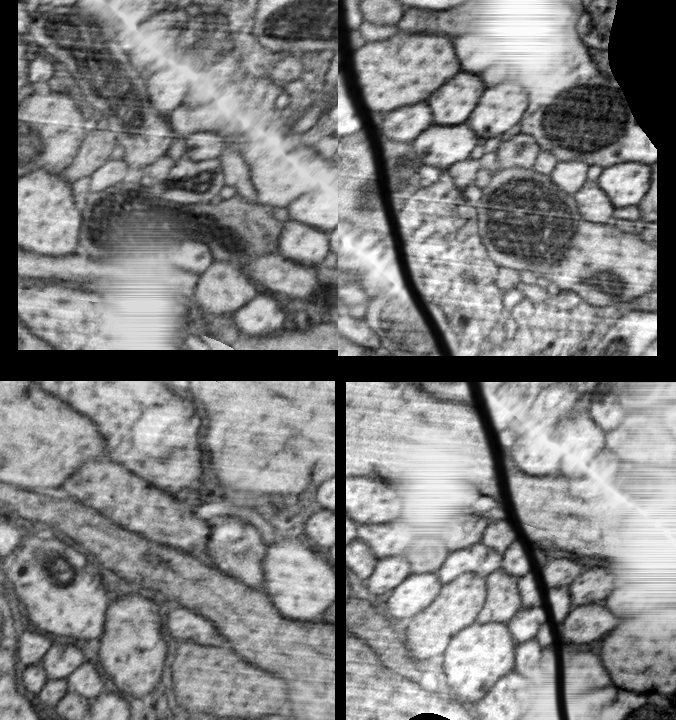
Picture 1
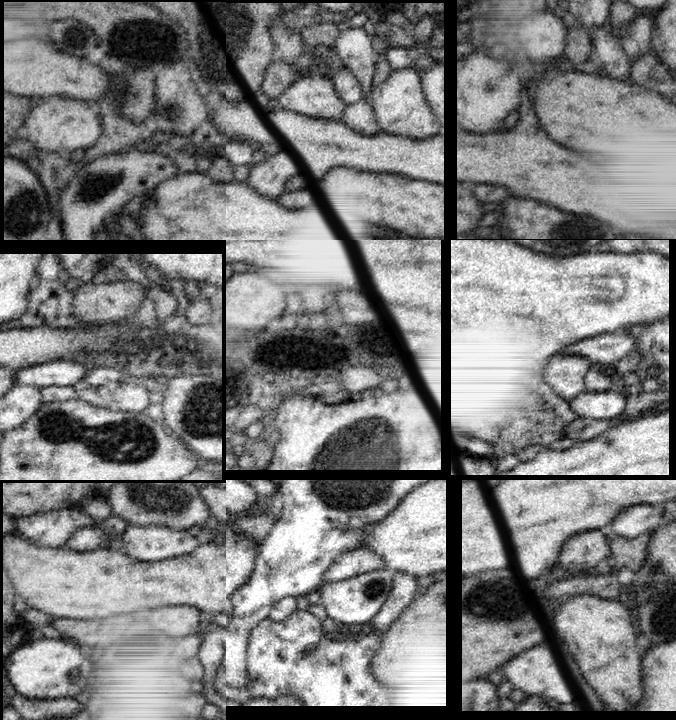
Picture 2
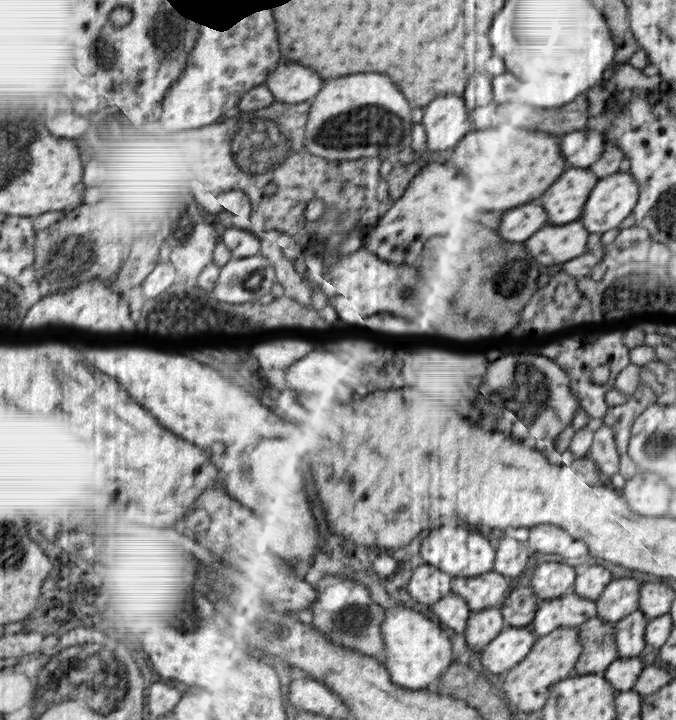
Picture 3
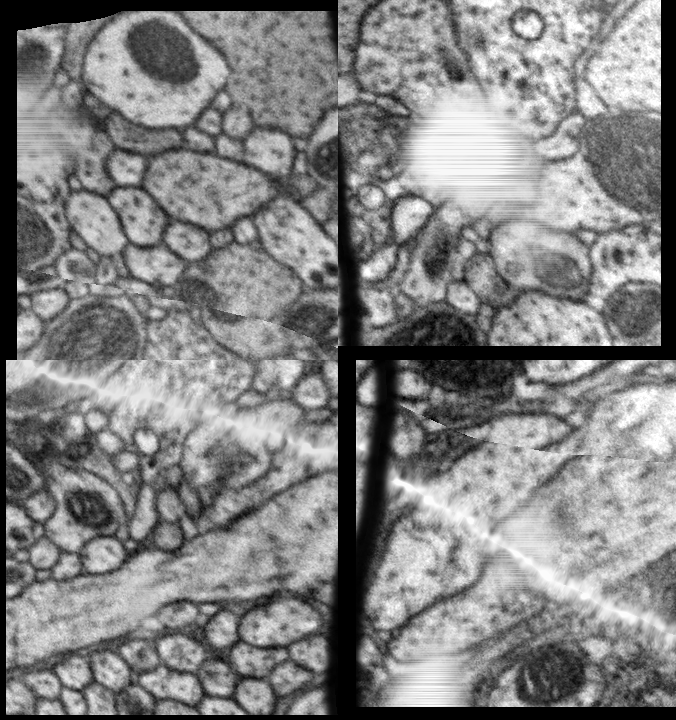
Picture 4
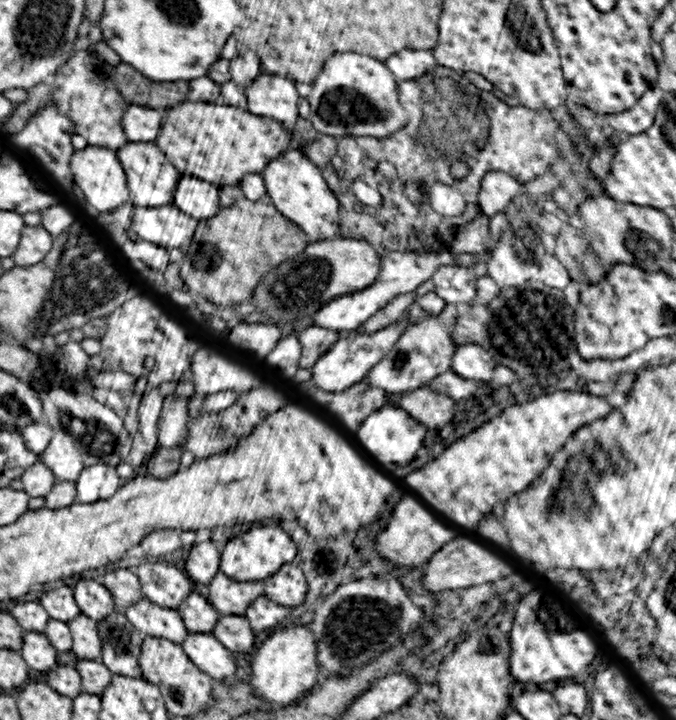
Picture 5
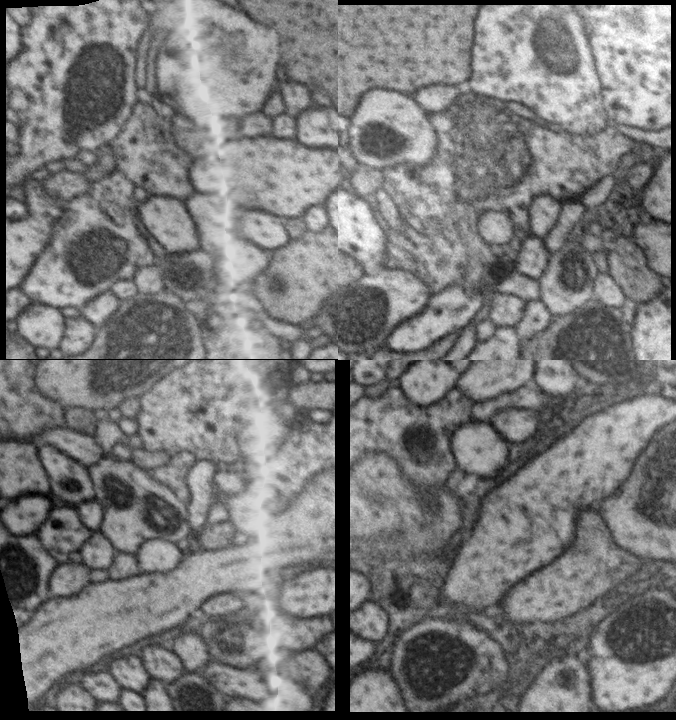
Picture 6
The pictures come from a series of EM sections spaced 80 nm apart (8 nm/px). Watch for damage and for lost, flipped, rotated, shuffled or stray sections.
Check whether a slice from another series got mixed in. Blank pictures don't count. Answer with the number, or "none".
2

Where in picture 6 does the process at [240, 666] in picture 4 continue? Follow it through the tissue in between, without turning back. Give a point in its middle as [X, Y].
[299, 635]

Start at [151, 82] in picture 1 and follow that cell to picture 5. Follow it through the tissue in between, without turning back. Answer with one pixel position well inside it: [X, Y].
[496, 191]

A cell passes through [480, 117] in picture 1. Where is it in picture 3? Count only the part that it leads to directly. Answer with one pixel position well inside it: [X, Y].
[614, 196]

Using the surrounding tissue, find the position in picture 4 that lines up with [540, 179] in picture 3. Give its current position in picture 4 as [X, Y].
[163, 198]

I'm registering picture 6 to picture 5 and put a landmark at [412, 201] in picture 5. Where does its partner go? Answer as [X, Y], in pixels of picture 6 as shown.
[460, 229]

